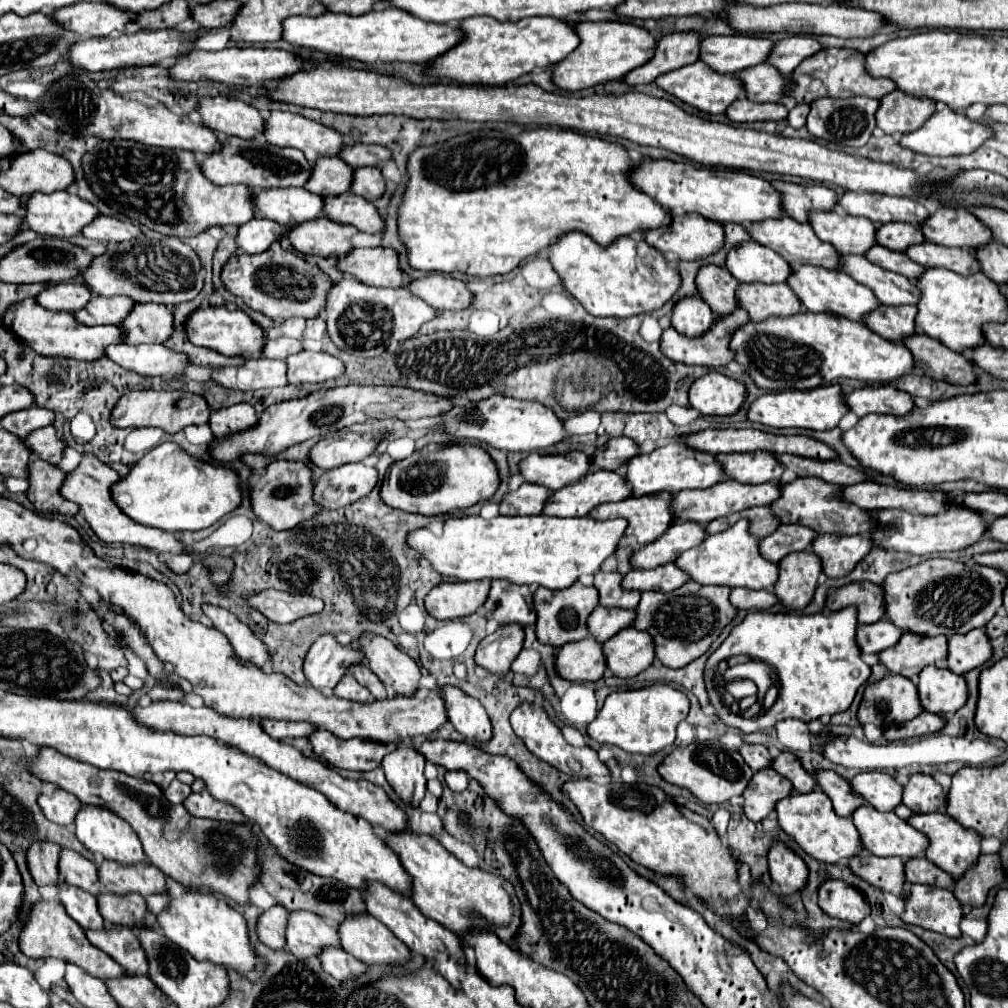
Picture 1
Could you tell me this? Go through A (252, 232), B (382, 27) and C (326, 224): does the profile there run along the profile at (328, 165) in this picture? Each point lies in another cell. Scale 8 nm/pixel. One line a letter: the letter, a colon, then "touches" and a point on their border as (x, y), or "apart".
A: apart
B: apart
C: apart

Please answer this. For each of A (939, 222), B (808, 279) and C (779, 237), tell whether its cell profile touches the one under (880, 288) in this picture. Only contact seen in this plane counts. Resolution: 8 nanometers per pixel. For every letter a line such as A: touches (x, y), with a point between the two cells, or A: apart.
A: apart
B: touches (860, 284)
C: touches (838, 261)

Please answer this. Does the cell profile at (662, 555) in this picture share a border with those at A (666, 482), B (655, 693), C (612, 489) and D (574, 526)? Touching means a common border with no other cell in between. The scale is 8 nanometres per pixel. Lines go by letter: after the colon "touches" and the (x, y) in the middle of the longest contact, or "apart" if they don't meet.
A: apart
B: apart
C: apart
D: apart

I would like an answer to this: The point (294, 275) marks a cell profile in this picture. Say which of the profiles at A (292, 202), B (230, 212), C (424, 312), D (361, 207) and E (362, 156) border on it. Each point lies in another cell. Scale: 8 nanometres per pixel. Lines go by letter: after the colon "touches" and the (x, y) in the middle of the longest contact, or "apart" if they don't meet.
A: apart
B: apart
C: touches (325, 299)
D: apart
E: apart

